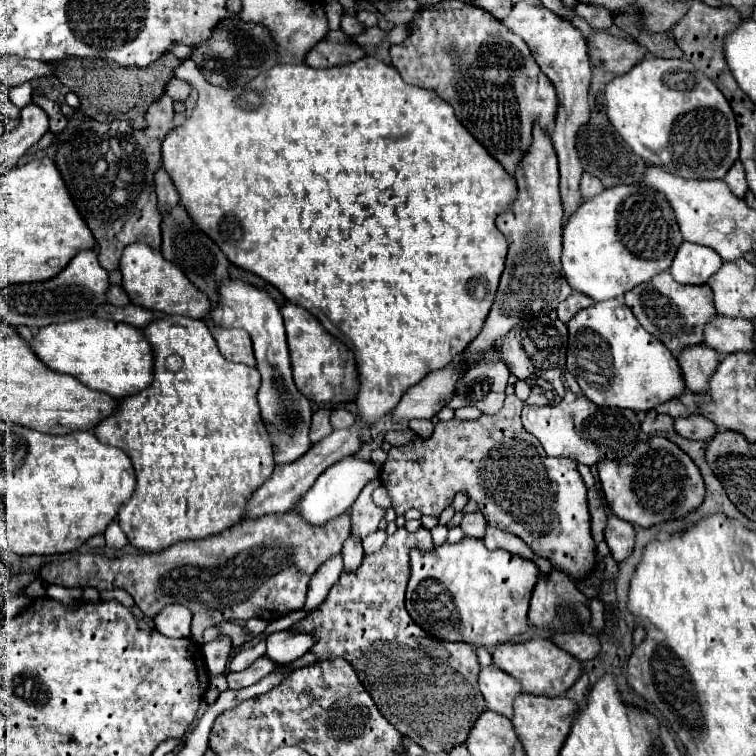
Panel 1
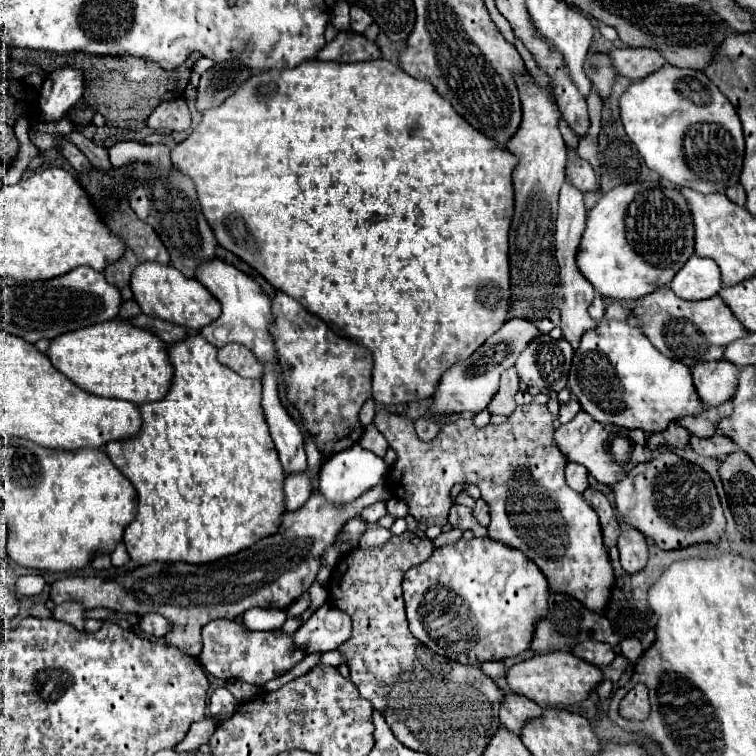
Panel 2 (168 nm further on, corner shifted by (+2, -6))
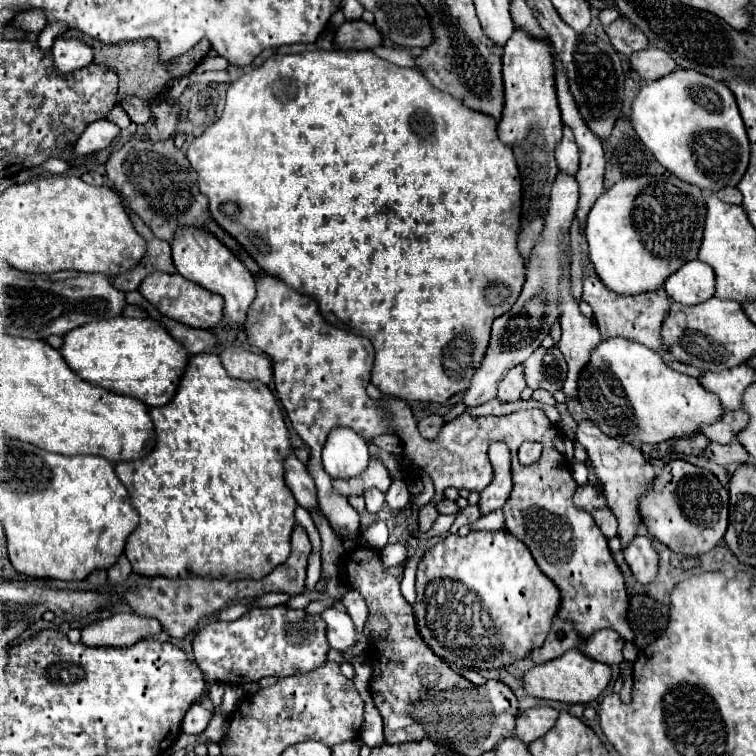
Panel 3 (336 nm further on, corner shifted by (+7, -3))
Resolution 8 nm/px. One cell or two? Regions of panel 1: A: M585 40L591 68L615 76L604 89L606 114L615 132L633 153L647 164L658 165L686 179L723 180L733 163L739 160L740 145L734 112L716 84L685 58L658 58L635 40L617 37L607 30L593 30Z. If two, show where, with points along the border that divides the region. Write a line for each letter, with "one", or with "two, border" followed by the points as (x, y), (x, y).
A: two, border (648, 54), (628, 70), (615, 76)

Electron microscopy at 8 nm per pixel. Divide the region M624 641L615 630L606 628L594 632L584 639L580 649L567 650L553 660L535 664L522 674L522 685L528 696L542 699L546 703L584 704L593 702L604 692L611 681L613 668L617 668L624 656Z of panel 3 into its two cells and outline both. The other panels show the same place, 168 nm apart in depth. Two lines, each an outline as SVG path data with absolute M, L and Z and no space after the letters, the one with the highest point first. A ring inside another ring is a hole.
M606 628L594 632L584 639L580 650L596 662L602 662L612 668L617 668L624 656L622 653L624 641L615 630Z
M580 649L567 650L553 660L535 664L522 674L522 685L528 696L546 703L584 704L593 702L604 692L611 681L613 668L584 656Z

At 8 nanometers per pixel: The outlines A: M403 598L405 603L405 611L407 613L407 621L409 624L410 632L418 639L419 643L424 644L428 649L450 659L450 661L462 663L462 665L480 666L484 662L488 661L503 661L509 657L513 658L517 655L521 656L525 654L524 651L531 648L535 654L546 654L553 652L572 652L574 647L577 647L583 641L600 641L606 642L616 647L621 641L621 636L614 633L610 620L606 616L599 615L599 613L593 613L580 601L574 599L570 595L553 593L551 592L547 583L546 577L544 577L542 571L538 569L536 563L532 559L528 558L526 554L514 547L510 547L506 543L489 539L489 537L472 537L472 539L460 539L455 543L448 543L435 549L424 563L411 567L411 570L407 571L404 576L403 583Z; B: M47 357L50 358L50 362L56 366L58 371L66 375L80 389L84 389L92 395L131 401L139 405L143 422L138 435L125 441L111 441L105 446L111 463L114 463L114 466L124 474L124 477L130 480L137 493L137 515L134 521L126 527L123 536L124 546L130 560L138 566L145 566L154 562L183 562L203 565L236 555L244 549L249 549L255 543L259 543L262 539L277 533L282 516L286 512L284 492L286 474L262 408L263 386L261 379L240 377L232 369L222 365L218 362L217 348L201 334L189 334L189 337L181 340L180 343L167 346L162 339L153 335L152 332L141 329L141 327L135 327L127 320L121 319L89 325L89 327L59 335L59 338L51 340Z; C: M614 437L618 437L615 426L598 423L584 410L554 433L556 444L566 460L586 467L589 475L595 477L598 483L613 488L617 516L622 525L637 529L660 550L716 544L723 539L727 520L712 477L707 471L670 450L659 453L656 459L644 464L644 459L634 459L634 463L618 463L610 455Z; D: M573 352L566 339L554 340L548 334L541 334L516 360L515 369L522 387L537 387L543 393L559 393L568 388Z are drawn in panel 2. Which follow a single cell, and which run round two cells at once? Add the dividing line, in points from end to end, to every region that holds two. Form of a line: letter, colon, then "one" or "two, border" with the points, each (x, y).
A: two, border (551, 592), (547, 598), (547, 612), (535, 625), (529, 644), (530, 647)
B: two, border (168, 346), (169, 361), (173, 367), (170, 386), (160, 400), (145, 402), (139, 406)
C: two, border (641, 464), (637, 464), (612, 487)
D: one

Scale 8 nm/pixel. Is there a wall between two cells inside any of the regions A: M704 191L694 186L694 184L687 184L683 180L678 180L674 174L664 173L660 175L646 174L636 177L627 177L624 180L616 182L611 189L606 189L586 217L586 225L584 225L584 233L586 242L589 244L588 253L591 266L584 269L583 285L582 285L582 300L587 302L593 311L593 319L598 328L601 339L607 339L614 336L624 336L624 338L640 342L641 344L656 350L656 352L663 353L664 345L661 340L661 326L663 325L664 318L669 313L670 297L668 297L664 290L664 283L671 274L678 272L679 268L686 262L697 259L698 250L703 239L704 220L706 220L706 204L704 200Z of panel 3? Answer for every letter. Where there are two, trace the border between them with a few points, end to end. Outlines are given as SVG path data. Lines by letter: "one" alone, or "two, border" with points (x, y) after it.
A: two, border (591, 265), (600, 281), (606, 287), (618, 293), (634, 294), (663, 287)

